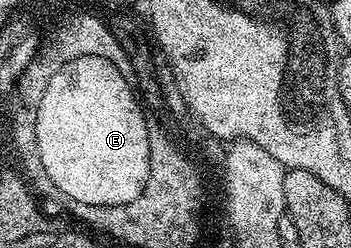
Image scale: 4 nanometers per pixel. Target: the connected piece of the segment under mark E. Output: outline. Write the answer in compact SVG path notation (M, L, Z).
M79 57L78 60L64 65L63 69L51 78L51 83L38 105L38 153L43 161L47 180L55 181L56 187L63 190L68 197L75 197L75 201L83 201L83 205L123 205L127 201L135 201L135 197L139 197L139 193L145 187L145 182L149 176L149 132L151 130L147 121L145 124L145 115L141 112L142 104L139 99L139 104L137 104L136 98L138 99L138 96L135 94L130 80L125 79L123 73L115 65L111 65L110 61L103 60L102 57Z

